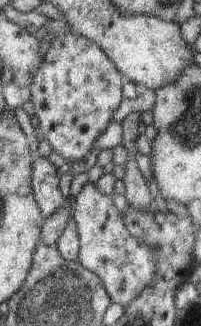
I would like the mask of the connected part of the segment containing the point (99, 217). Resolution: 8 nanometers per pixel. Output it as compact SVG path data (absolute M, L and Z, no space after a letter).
M86 183L74 198L74 204L72 217L80 242L77 260L102 280L112 302L126 307L140 295L156 273L157 257L153 256L153 249L126 229L112 197L104 195L94 184Z

